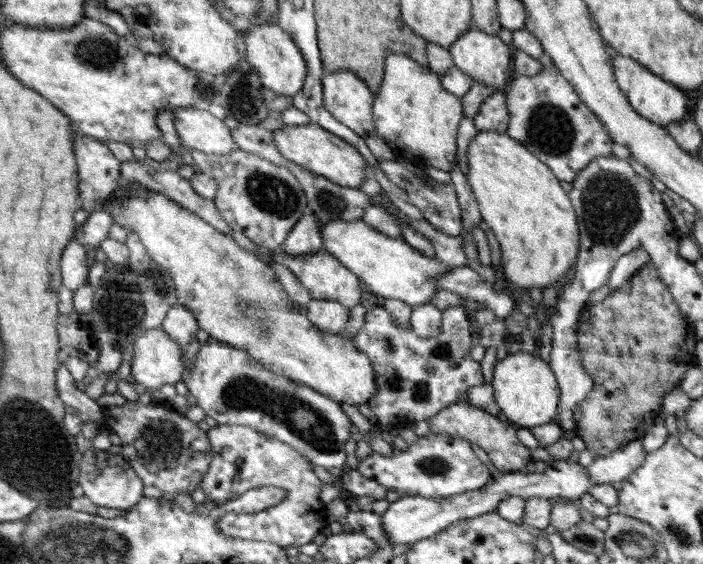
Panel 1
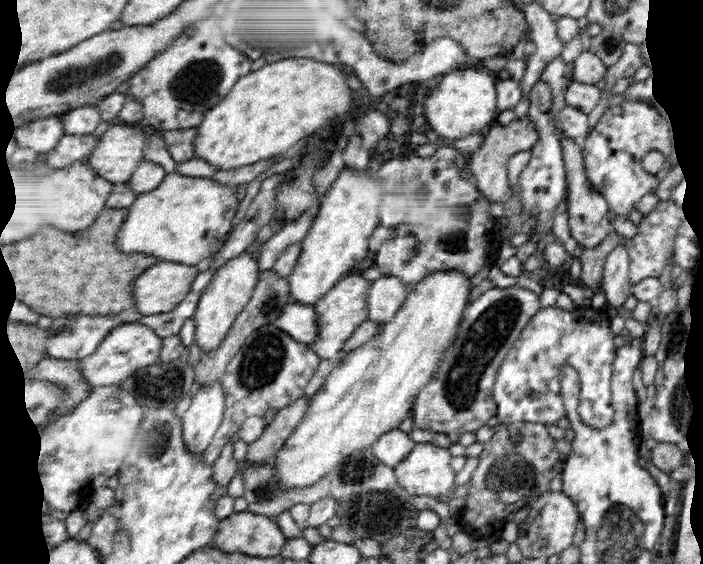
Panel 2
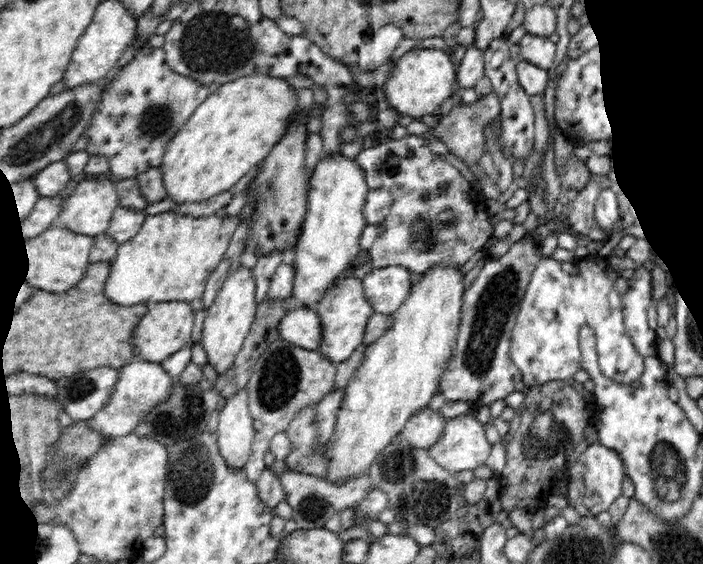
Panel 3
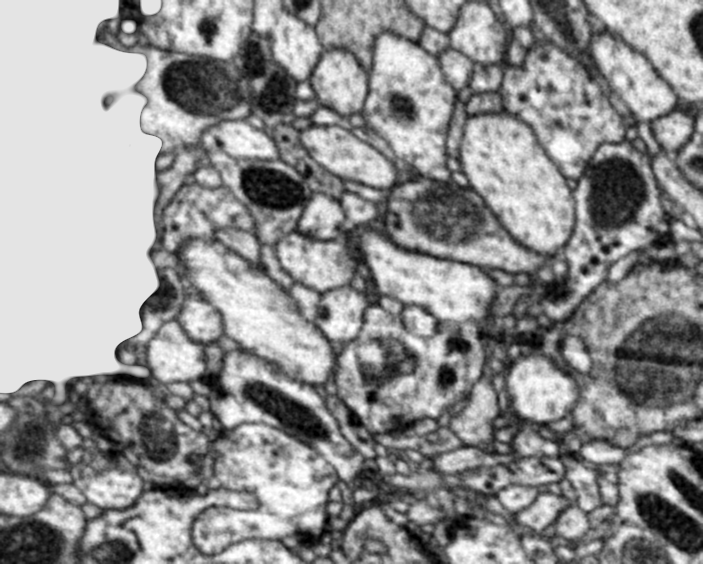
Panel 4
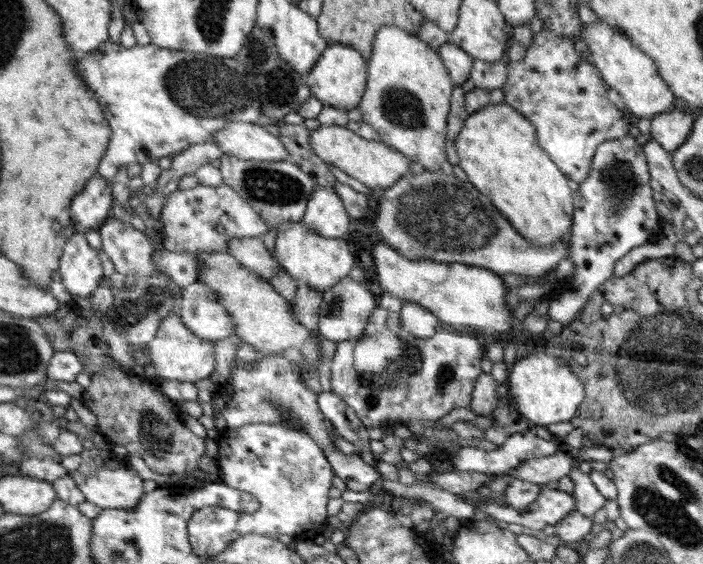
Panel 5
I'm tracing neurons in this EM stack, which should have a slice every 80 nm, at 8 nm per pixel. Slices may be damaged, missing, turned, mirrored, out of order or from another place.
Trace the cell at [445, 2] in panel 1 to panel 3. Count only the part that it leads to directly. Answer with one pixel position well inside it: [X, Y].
[57, 259]

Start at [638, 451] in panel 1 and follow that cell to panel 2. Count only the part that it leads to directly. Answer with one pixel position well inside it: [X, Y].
[542, 32]

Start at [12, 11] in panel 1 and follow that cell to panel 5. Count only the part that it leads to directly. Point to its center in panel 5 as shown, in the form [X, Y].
[86, 15]

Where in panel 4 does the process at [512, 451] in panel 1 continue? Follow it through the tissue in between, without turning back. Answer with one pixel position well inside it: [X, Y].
[473, 425]

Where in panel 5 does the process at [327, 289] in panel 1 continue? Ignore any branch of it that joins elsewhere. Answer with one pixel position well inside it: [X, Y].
[323, 263]

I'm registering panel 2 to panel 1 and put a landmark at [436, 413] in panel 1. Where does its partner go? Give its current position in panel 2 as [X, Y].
[483, 198]

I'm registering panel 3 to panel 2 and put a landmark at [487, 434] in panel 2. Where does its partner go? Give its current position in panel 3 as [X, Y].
[516, 402]

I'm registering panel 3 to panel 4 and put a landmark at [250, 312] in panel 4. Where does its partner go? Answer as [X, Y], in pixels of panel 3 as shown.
[401, 375]

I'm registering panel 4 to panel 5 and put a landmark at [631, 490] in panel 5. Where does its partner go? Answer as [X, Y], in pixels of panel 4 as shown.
[631, 490]

